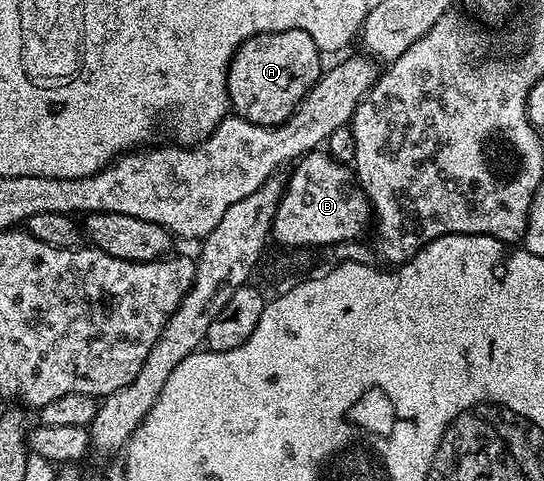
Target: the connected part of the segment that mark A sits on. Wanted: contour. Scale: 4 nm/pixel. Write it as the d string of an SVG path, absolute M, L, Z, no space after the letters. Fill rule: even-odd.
M302 30L251 36L229 62L230 107L257 126L282 126L321 77L321 58L323 51Z

